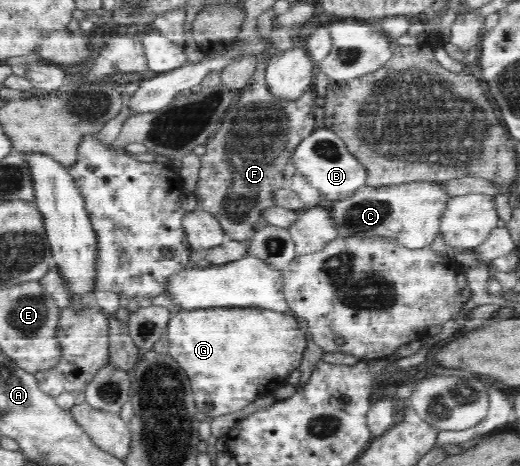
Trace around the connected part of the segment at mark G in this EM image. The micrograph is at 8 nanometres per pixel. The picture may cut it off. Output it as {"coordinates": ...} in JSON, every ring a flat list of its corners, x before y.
{"coordinates":[[259,308,183,309,174,312,169,319,168,354,184,369,196,408,206,415,213,418,227,415,247,407,257,398,273,395,281,385,288,385,291,371,299,368,303,347,307,347,308,339,299,328,295,315,257,309]]}

